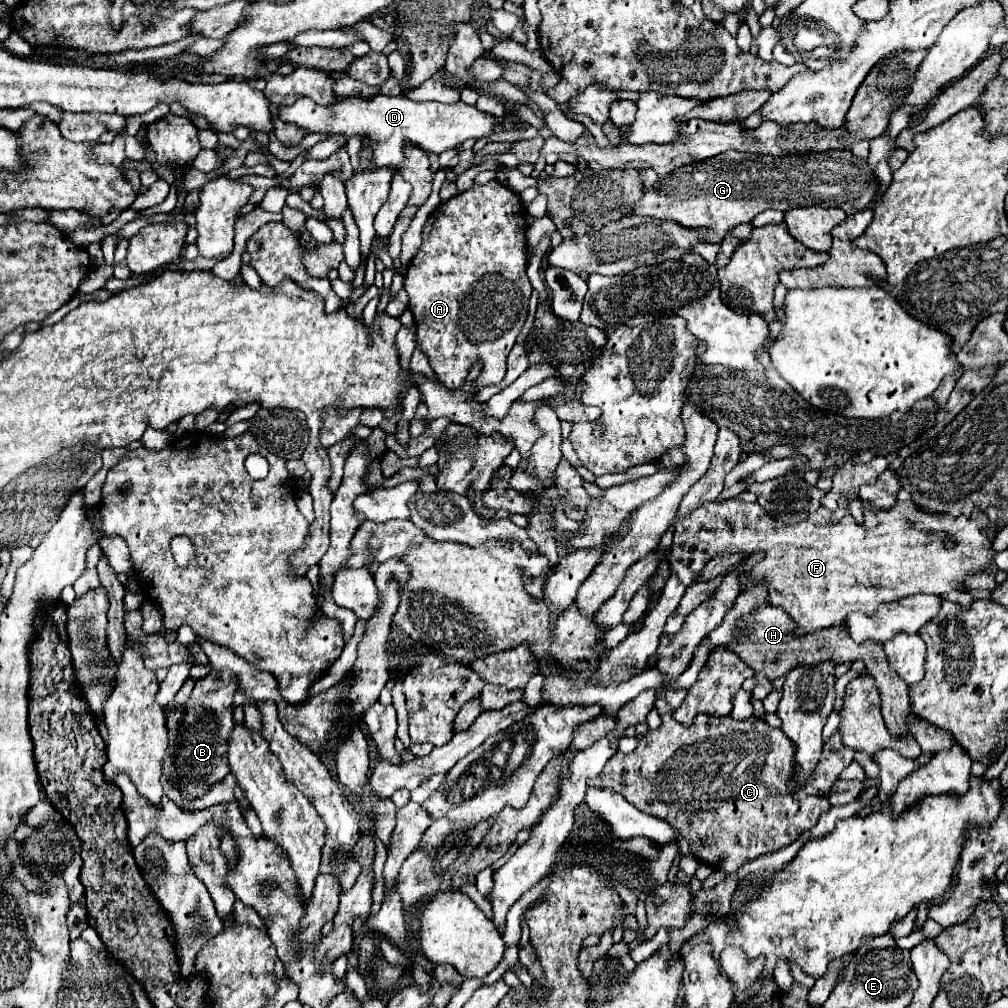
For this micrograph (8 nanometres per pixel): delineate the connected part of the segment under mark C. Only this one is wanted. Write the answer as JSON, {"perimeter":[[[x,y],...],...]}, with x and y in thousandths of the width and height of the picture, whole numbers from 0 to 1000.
{"perimeter":[[[693,708],[686,720],[676,720],[674,726],[658,728],[654,726],[654,722],[646,724],[634,732],[634,738],[626,748],[608,748],[598,766],[590,774],[586,774],[586,780],[592,780],[596,784],[610,784],[636,806],[662,813],[674,823],[676,831],[680,833],[674,835],[676,847],[686,847],[693,855],[723,869],[733,859],[749,853],[755,847],[775,843],[787,837],[797,825],[805,823],[811,817],[813,810],[824,802],[822,784],[832,772],[834,764],[844,758],[846,748],[848,746],[844,742],[836,740],[834,728],[830,724],[824,734],[818,736],[816,750],[809,760],[805,774],[801,774],[797,782],[787,786],[783,776],[785,768],[789,766],[789,740],[775,722],[767,722],[759,714],[749,710],[741,714],[729,714],[725,708]]]}

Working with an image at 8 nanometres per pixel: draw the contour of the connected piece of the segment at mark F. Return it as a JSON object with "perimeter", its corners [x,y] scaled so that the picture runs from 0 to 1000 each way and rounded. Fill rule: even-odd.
{"perimeter":[[[725,494],[725,496],[719,496],[719,498],[703,498],[701,502],[697,504],[691,504],[686,512],[680,514],[680,518],[672,518],[670,520],[670,530],[668,530],[668,542],[666,542],[666,552],[664,552],[664,562],[666,565],[676,573],[676,577],[680,581],[686,581],[686,577],[689,575],[689,571],[699,563],[699,560],[709,552],[717,552],[717,550],[725,550],[725,548],[735,548],[737,552],[741,552],[743,548],[749,548],[749,546],[757,546],[759,548],[759,556],[753,558],[747,567],[745,567],[745,573],[737,577],[737,581],[745,581],[747,577],[753,577],[753,575],[759,575],[761,581],[763,581],[763,599],[767,601],[773,601],[777,603],[791,619],[791,627],[793,629],[801,629],[801,627],[807,627],[807,625],[813,625],[813,623],[822,623],[822,621],[832,621],[838,617],[838,613],[844,609],[844,607],[854,607],[854,609],[868,609],[868,605],[872,605],[874,599],[880,599],[880,597],[888,597],[892,593],[898,593],[898,591],[908,591],[908,589],[939,589],[943,585],[955,585],[955,583],[961,583],[961,585],[987,585],[987,567],[989,567],[989,562],[985,560],[987,556],[987,546],[985,546],[985,534],[979,532],[975,526],[977,524],[983,524],[983,526],[991,526],[991,520],[989,518],[983,518],[979,514],[979,510],[975,510],[975,506],[965,506],[963,512],[941,512],[941,510],[928,510],[928,508],[920,508],[912,502],[908,502],[908,498],[890,498],[886,504],[882,506],[866,506],[862,498],[856,498],[854,496],[854,506],[856,506],[856,518],[848,518],[844,514],[844,510],[840,510],[840,514],[836,514],[836,518],[824,518],[824,506],[820,506],[818,502],[814,502],[813,506],[805,508],[801,512],[801,516],[795,516],[791,520],[775,520],[775,518],[767,518],[767,514],[763,510],[757,508],[757,504],[753,500],[739,500],[735,498],[733,494]],[[928,528],[934,528],[938,530],[936,534],[934,532],[928,532]],[[938,536],[945,538],[945,544],[939,544],[938,542]]]}

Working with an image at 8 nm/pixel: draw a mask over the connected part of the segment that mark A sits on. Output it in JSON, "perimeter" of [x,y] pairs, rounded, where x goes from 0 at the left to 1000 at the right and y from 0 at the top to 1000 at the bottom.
{"perimeter":[[[495,179],[471,183],[467,188],[439,200],[420,224],[420,242],[402,270],[406,308],[412,313],[414,343],[424,351],[436,379],[445,387],[459,385],[471,359],[479,359],[471,387],[497,381],[503,369],[503,353],[515,333],[529,284],[523,276],[523,206],[517,194]]]}

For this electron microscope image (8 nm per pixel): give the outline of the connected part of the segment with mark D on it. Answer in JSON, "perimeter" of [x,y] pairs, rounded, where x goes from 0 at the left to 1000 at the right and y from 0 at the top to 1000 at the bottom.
{"perimeter":[[[378,95],[374,97],[334,97],[330,105],[316,105],[309,97],[297,97],[291,105],[277,105],[275,117],[285,123],[297,125],[305,133],[340,135],[344,141],[350,135],[356,135],[358,141],[368,147],[368,161],[372,165],[390,165],[394,167],[400,161],[404,145],[416,145],[424,149],[426,155],[434,155],[441,149],[455,147],[461,139],[475,139],[491,131],[491,125],[499,129],[515,129],[515,123],[505,119],[493,119],[487,113],[475,111],[471,105],[461,101],[436,103],[436,101],[414,101],[404,95]]]}

